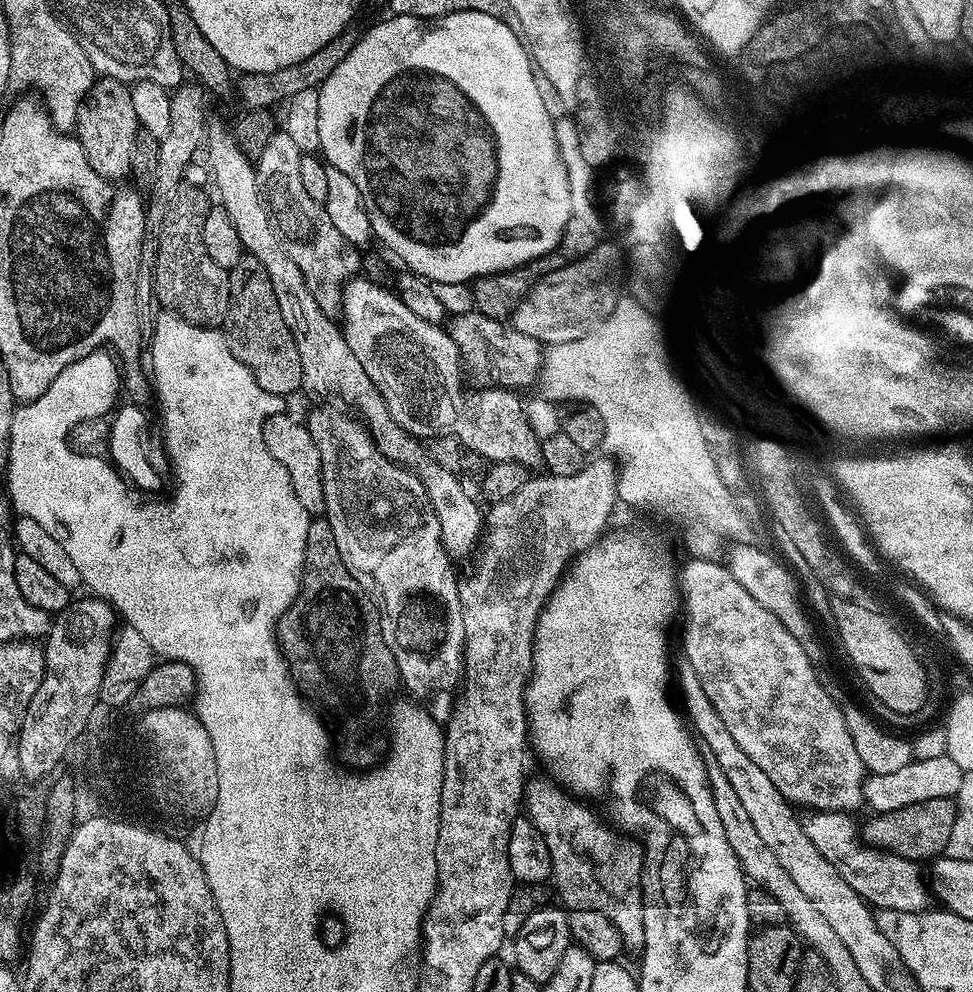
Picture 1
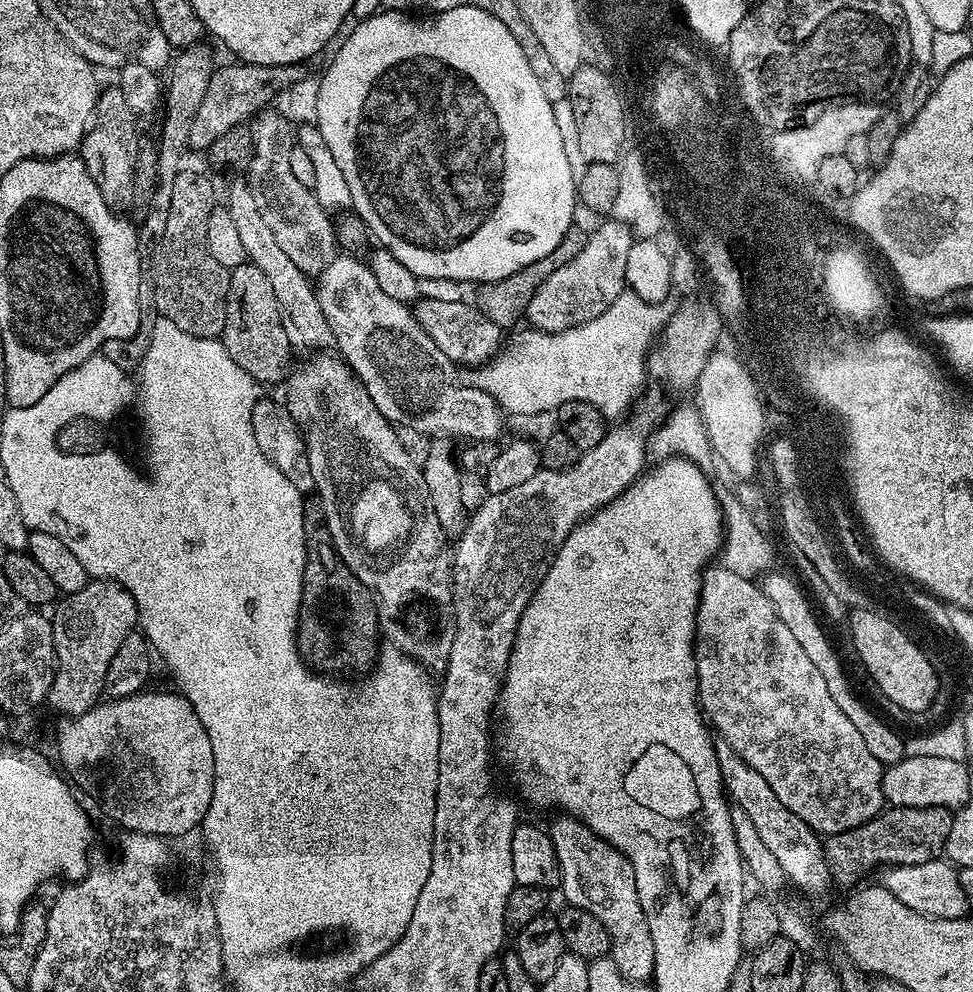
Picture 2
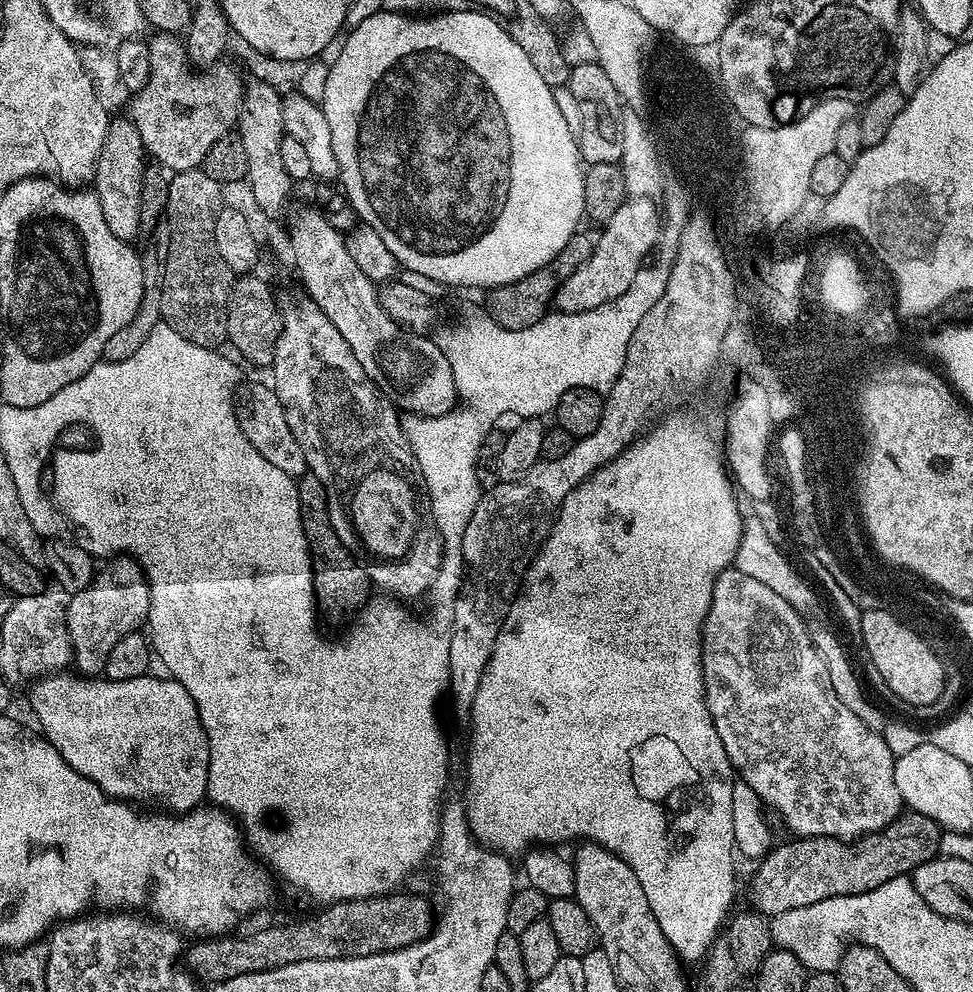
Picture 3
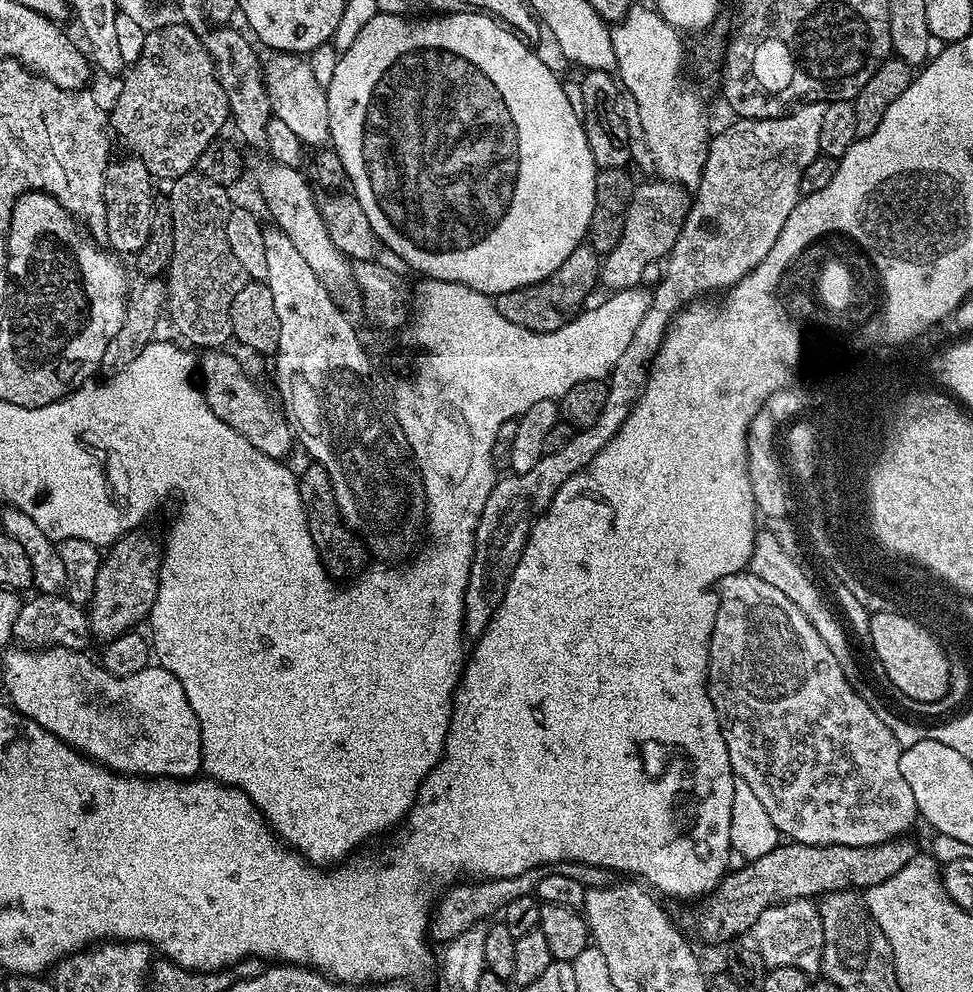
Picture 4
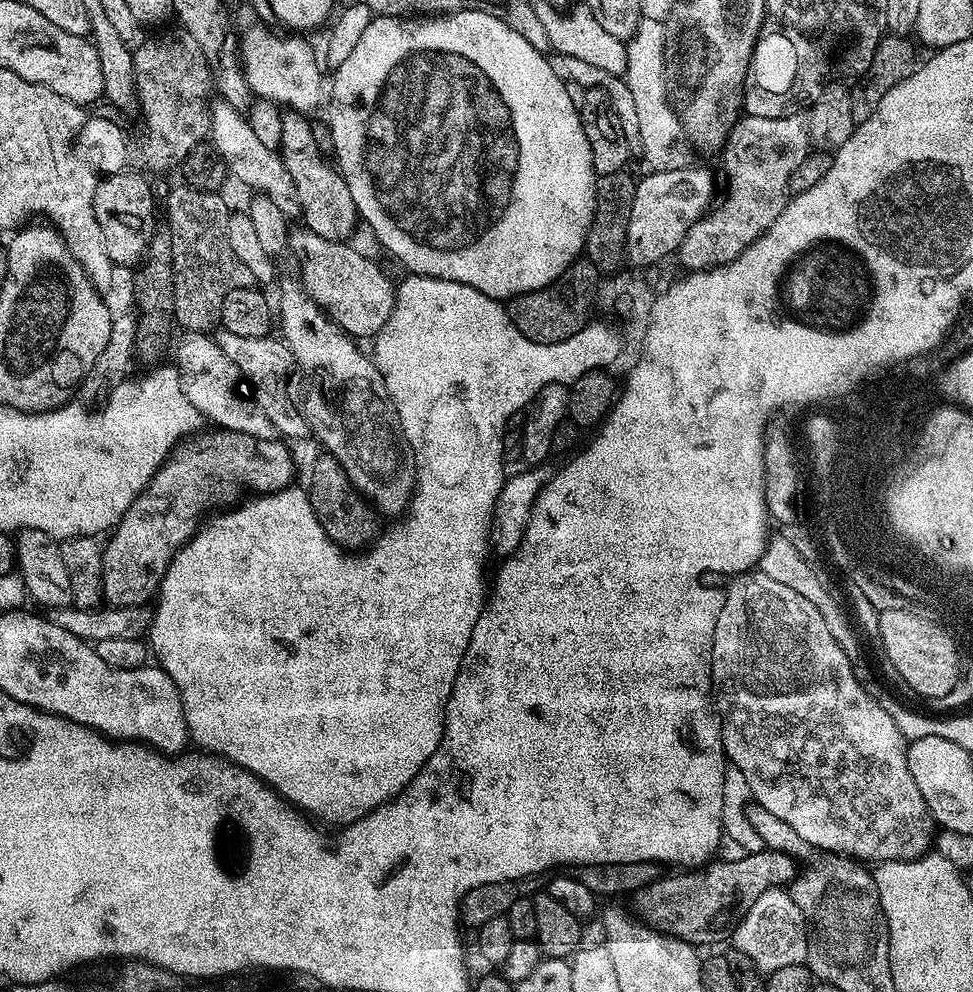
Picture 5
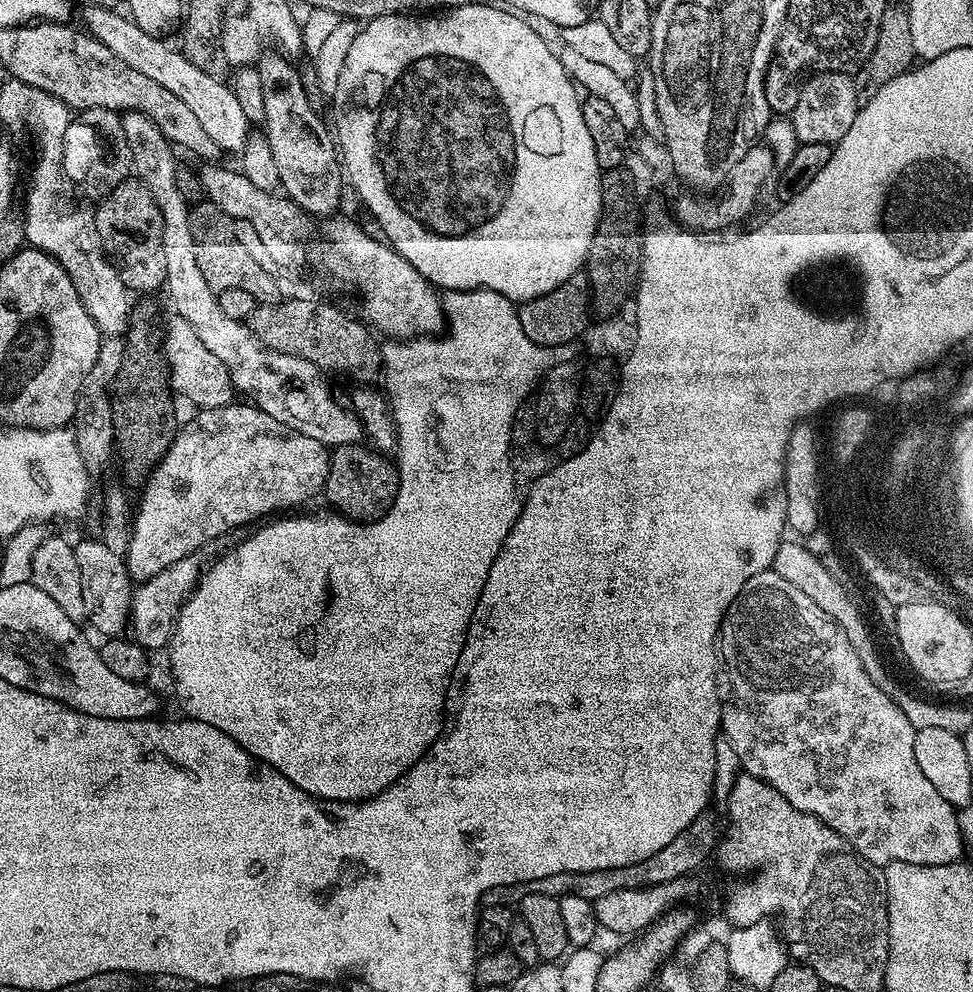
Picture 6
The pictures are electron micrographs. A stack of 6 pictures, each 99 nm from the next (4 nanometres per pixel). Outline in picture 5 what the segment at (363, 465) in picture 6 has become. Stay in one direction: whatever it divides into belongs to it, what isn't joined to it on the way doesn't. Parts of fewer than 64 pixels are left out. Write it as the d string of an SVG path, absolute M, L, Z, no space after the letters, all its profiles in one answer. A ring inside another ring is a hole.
M320 454L320 457L313 462L312 473L308 476L308 484L306 483L306 491L310 506L315 510L326 534L341 548L360 550L371 545L372 541L380 535L382 523L380 524L381 517L377 509L369 506L363 499L356 500L358 496L351 481L348 480L348 471L333 456Z

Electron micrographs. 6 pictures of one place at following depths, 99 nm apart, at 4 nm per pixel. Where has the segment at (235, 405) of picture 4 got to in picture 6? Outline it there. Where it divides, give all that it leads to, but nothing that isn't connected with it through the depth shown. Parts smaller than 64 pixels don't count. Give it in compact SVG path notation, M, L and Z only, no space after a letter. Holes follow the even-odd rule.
M172 314L169 315L168 325L162 328L162 347L164 357L168 360L170 373L170 387L177 397L185 396L192 404L197 404L197 409L222 408L233 403L234 387L230 376L230 370L222 364L221 359L213 351L206 350L206 345L198 338L190 323L184 317Z

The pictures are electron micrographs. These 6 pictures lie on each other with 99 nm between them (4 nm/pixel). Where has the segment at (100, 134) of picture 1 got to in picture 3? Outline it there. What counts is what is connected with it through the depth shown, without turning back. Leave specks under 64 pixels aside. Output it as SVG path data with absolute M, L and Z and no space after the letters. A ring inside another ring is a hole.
M129 118L113 119L108 126L104 148L96 160L94 191L96 197L100 199L102 214L106 218L106 226L110 226L110 234L129 242L135 241L135 236L141 235L142 232L140 219L142 218L142 178L145 167L146 153L134 122Z

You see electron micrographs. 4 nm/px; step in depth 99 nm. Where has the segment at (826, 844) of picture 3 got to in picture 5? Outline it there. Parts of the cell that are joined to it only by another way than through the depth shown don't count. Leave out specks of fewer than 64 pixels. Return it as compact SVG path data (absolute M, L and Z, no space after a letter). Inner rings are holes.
M765 847L763 851L738 856L737 860L716 858L703 866L677 871L680 872L677 876L661 875L659 880L650 882L635 892L636 912L640 915L637 917L656 932L685 940L693 946L720 944L727 936L729 939L740 925L740 919L750 910L750 906L754 906L754 902L758 902L758 898L762 898L762 894L766 894L766 890L787 885L798 872L798 868L792 865L793 857L776 848Z

